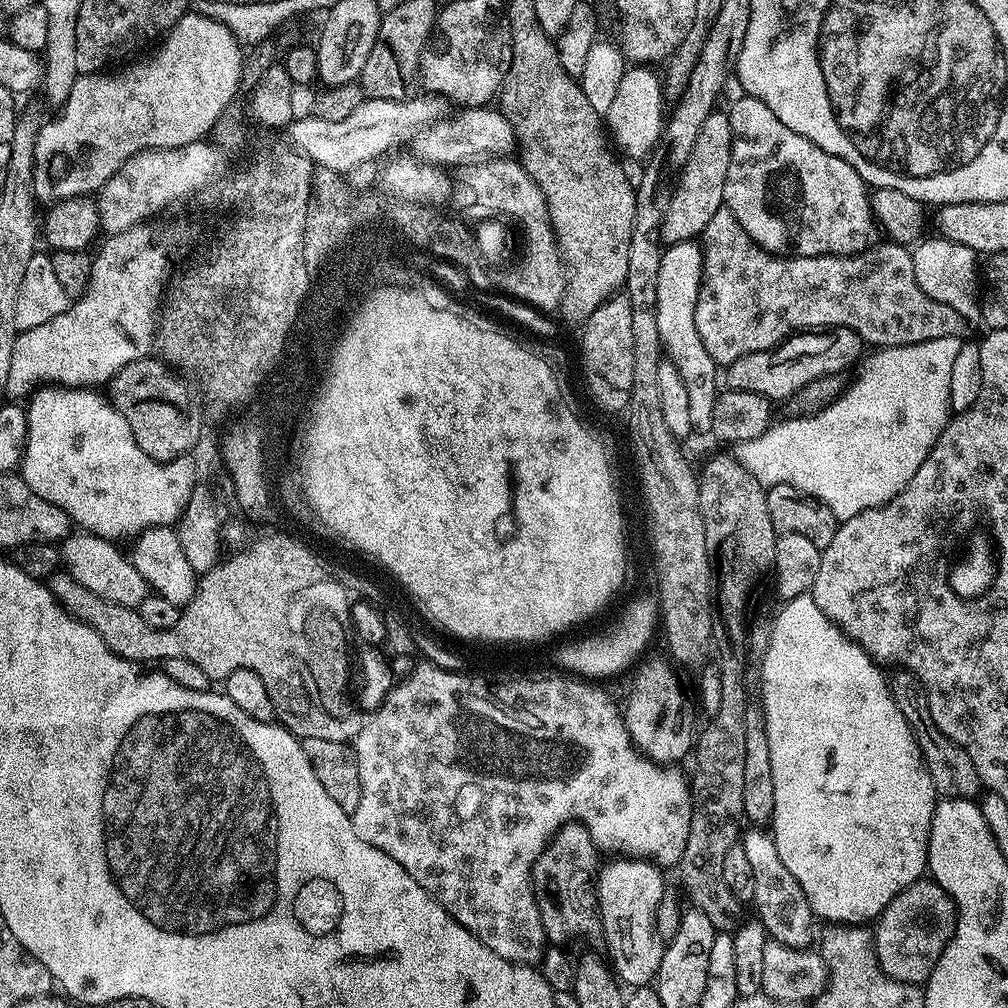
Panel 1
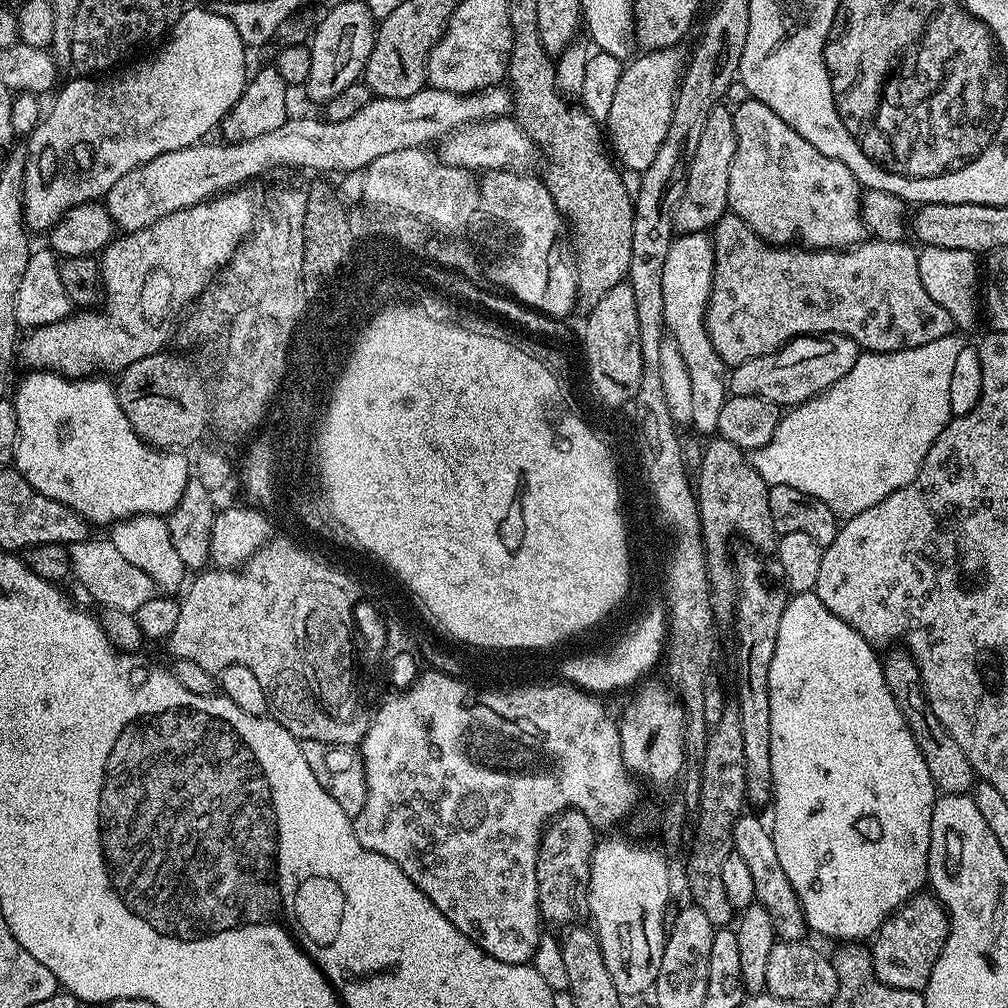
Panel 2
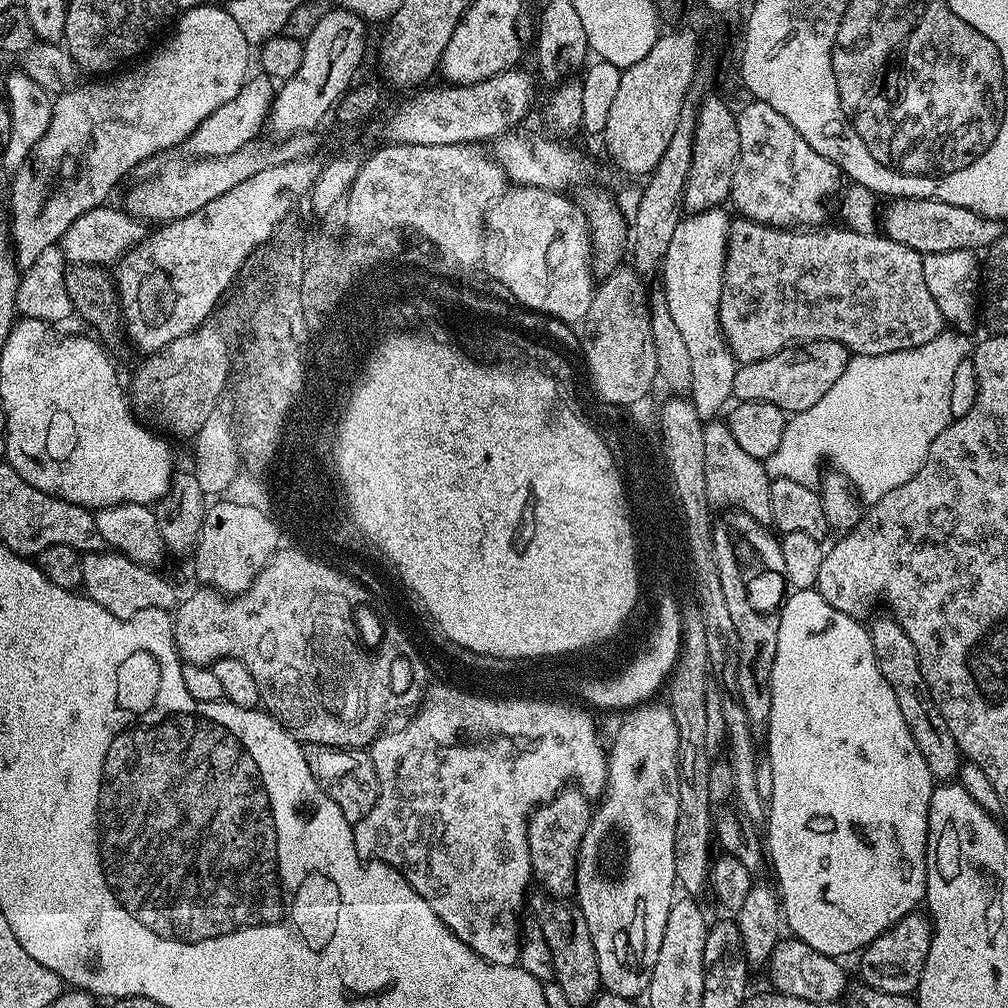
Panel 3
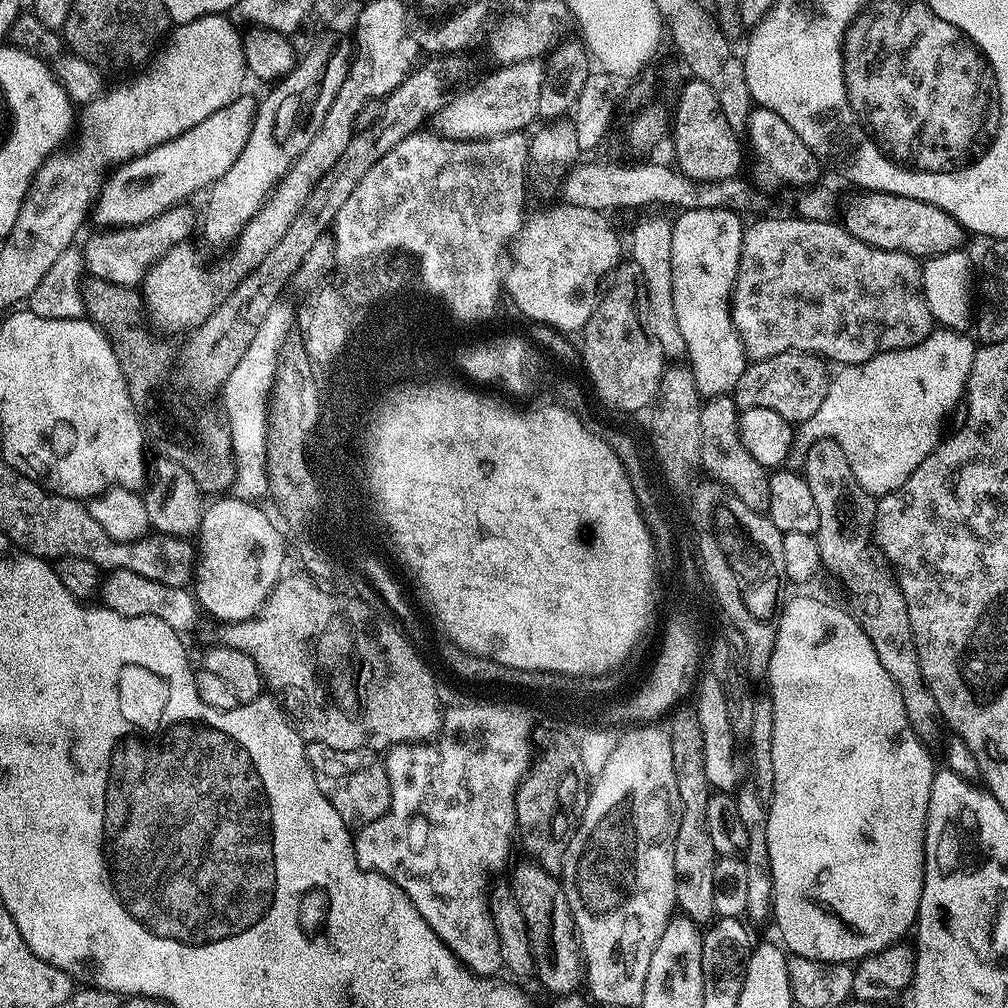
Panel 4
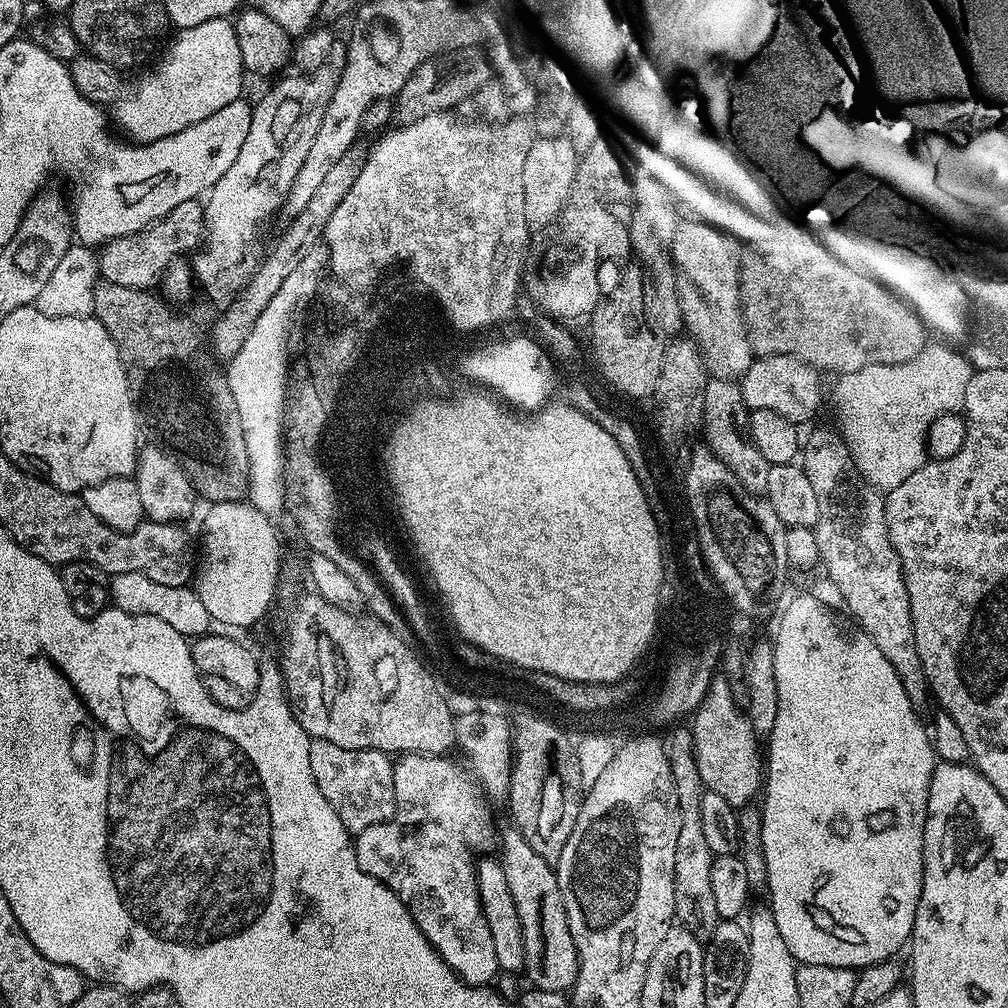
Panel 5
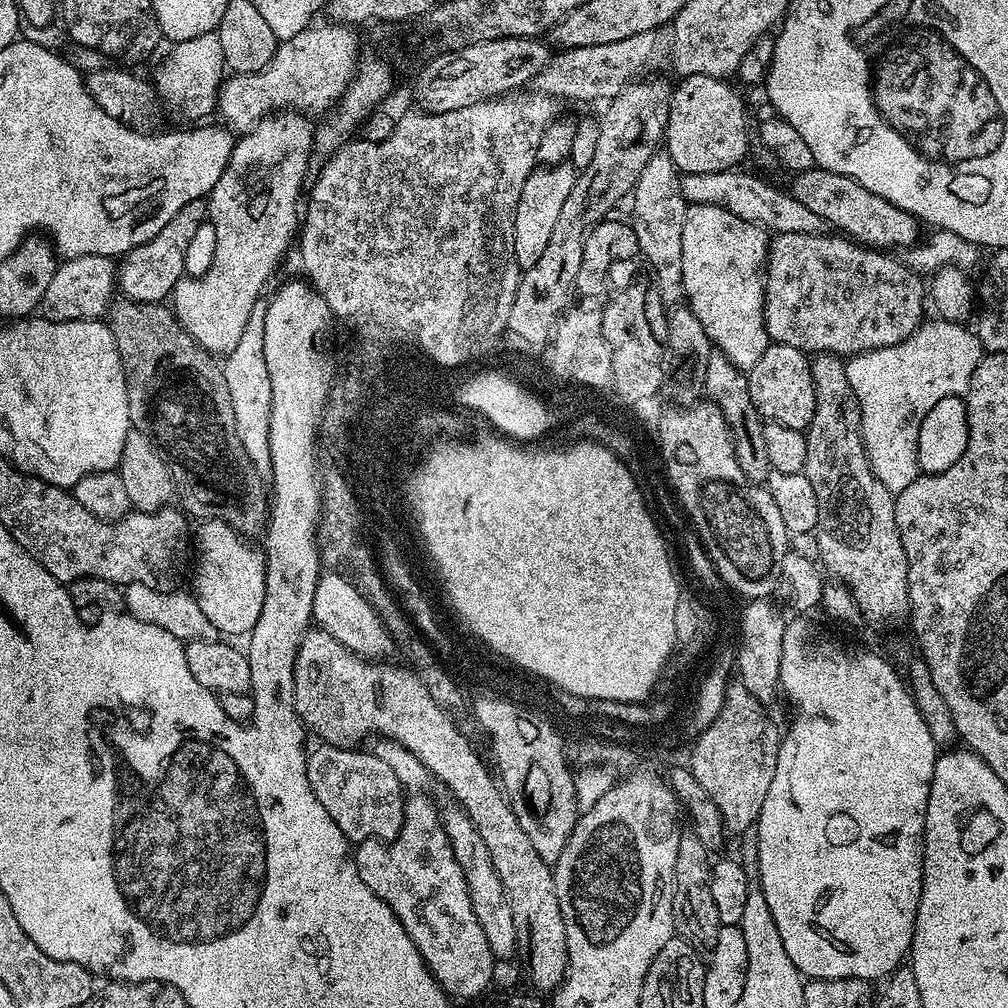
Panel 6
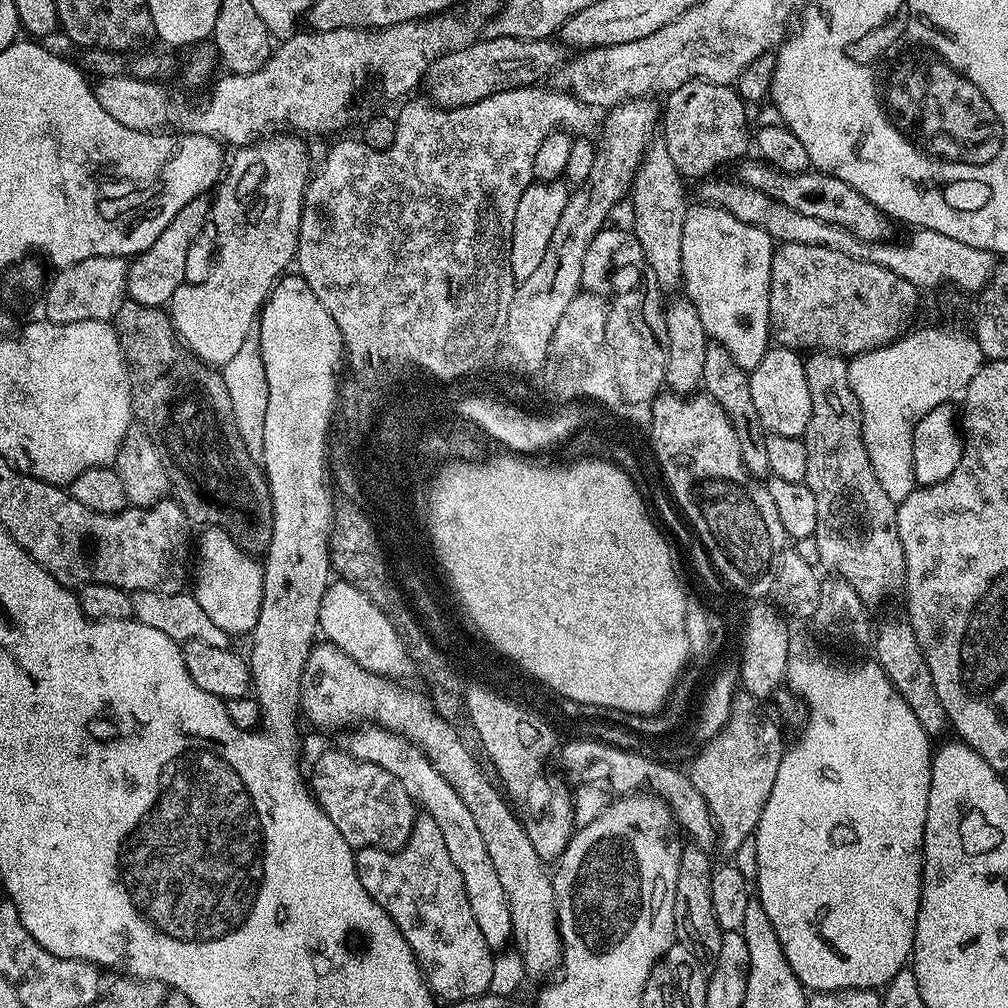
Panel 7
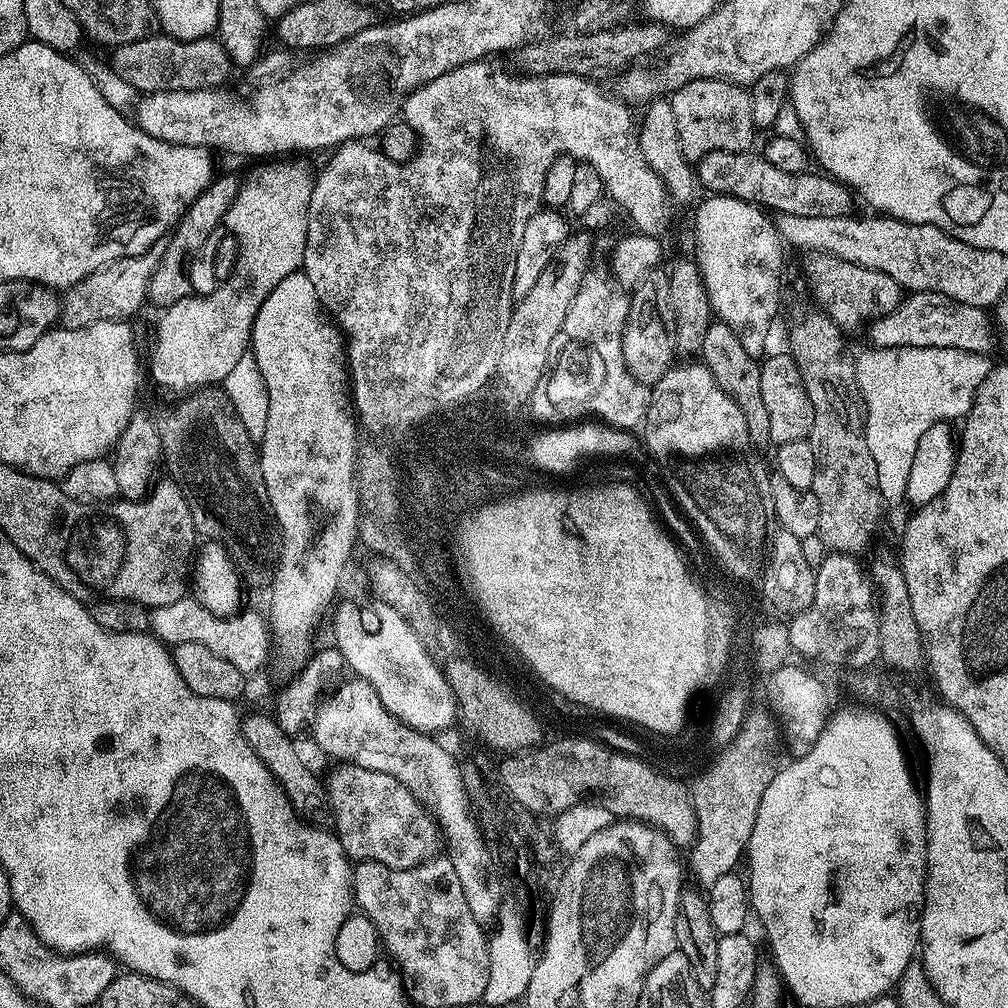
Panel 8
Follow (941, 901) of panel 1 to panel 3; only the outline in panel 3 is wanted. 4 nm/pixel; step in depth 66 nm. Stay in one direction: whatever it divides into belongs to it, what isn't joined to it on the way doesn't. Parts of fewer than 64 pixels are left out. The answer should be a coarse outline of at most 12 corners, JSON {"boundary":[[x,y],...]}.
{"boundary":[[911,912],[863,949],[863,985],[915,993],[931,919]]}

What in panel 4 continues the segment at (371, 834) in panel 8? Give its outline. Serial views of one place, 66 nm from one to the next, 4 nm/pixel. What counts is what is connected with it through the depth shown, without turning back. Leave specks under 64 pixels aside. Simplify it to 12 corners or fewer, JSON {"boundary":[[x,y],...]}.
{"boundary":[[308,744],[318,790],[349,829],[382,818],[390,778],[375,752]]}

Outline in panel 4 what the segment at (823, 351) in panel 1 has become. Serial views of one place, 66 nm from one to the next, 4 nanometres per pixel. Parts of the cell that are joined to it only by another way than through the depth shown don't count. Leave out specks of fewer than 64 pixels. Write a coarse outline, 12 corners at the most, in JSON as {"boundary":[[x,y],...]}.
{"boundary":[[811,352],[751,361],[737,409],[793,422],[822,406],[829,365]]}

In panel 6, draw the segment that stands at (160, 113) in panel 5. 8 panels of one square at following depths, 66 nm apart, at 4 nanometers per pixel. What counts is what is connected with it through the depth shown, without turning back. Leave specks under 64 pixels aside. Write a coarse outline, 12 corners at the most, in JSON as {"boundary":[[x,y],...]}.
{"boundary":[[216,32],[177,40],[156,72],[161,101],[217,111],[226,79]]}

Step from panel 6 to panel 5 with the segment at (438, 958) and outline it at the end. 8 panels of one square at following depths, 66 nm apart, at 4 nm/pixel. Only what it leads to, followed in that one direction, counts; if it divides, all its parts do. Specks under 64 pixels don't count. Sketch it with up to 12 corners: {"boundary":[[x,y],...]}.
{"boundary":[[459,713],[468,772],[401,755],[396,812],[355,833],[467,984],[501,971],[472,852],[512,785],[508,729]]}

